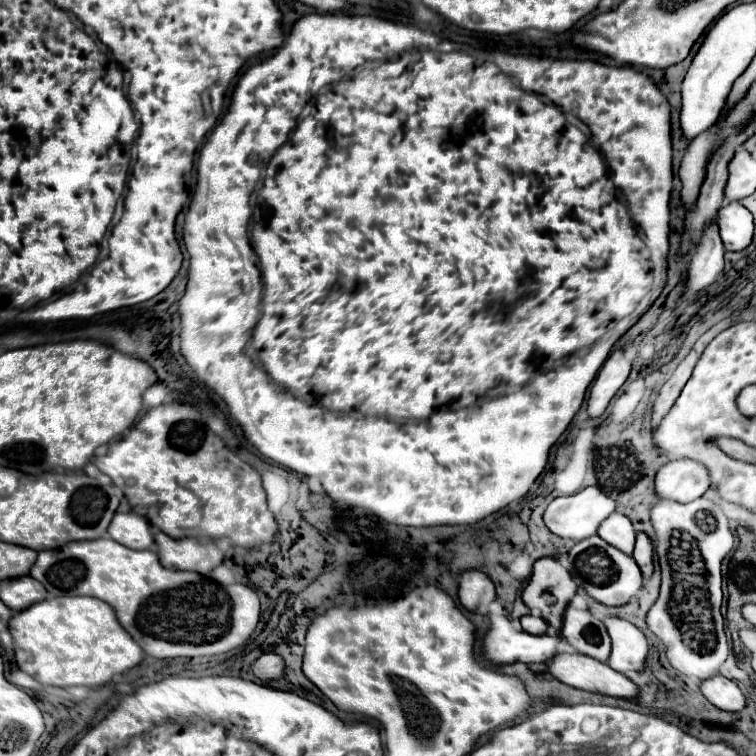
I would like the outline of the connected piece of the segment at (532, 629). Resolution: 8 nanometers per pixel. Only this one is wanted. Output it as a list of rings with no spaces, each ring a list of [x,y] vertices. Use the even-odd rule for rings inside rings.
[[[523,616],[521,618],[521,626],[529,634],[545,634],[547,632],[547,624],[539,616]]]

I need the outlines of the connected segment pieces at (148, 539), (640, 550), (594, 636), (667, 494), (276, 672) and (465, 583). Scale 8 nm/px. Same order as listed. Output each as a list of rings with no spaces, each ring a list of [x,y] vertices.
[[[133,512],[115,514],[107,532],[115,542],[119,542],[131,550],[153,550],[155,548],[155,542],[151,536],[151,526],[139,514],[133,514]]]
[[[637,534],[633,558],[637,566],[643,570],[643,578],[649,578],[653,574],[653,546],[645,534]]]
[[[569,604],[563,616],[561,636],[575,648],[575,652],[591,656],[599,662],[607,662],[611,652],[609,634],[603,622],[589,610],[577,610]]]
[[[693,460],[669,462],[655,474],[655,494],[663,500],[689,502],[709,488],[707,470]]]
[[[263,654],[255,664],[253,664],[253,672],[257,678],[261,680],[269,680],[269,678],[279,678],[283,672],[283,660],[275,654]]]
[[[469,570],[461,574],[459,580],[459,604],[473,614],[487,614],[489,604],[495,600],[495,586],[487,574],[479,570]]]

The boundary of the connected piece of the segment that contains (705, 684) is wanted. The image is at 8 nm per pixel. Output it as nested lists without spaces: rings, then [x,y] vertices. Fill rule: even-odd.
[[[711,676],[701,682],[701,694],[717,708],[727,712],[739,712],[745,706],[745,696],[737,688],[735,682],[731,682],[725,676]]]

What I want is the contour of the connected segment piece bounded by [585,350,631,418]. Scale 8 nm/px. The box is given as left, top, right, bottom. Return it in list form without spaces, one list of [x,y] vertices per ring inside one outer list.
[[[615,350],[607,358],[607,362],[603,364],[603,368],[599,370],[597,378],[591,384],[591,394],[585,408],[587,418],[599,418],[605,412],[609,400],[617,394],[617,390],[627,380],[629,370],[631,370],[631,364],[625,360],[621,350]]]

